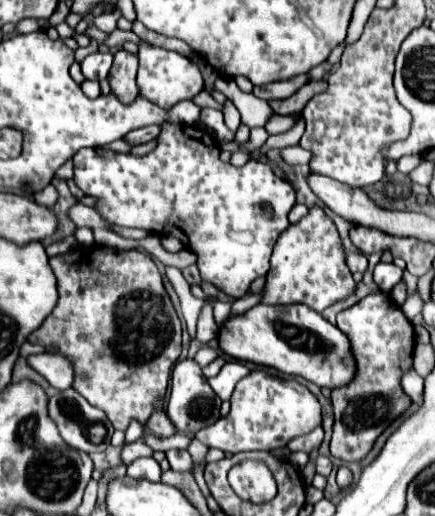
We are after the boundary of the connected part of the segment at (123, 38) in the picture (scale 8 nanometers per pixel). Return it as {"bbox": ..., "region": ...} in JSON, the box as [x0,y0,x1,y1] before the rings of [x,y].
{"bbox":[89,28,144,48],"region":[[[90,28],[89,30],[90,30],[89,31],[90,38],[94,38],[95,40],[98,40],[97,42],[99,45],[104,44],[110,48],[114,46],[122,46],[126,41],[132,41],[137,45],[144,41],[141,38],[139,38],[134,32],[123,31],[118,28],[116,28],[110,35],[106,37],[97,28]]]}

